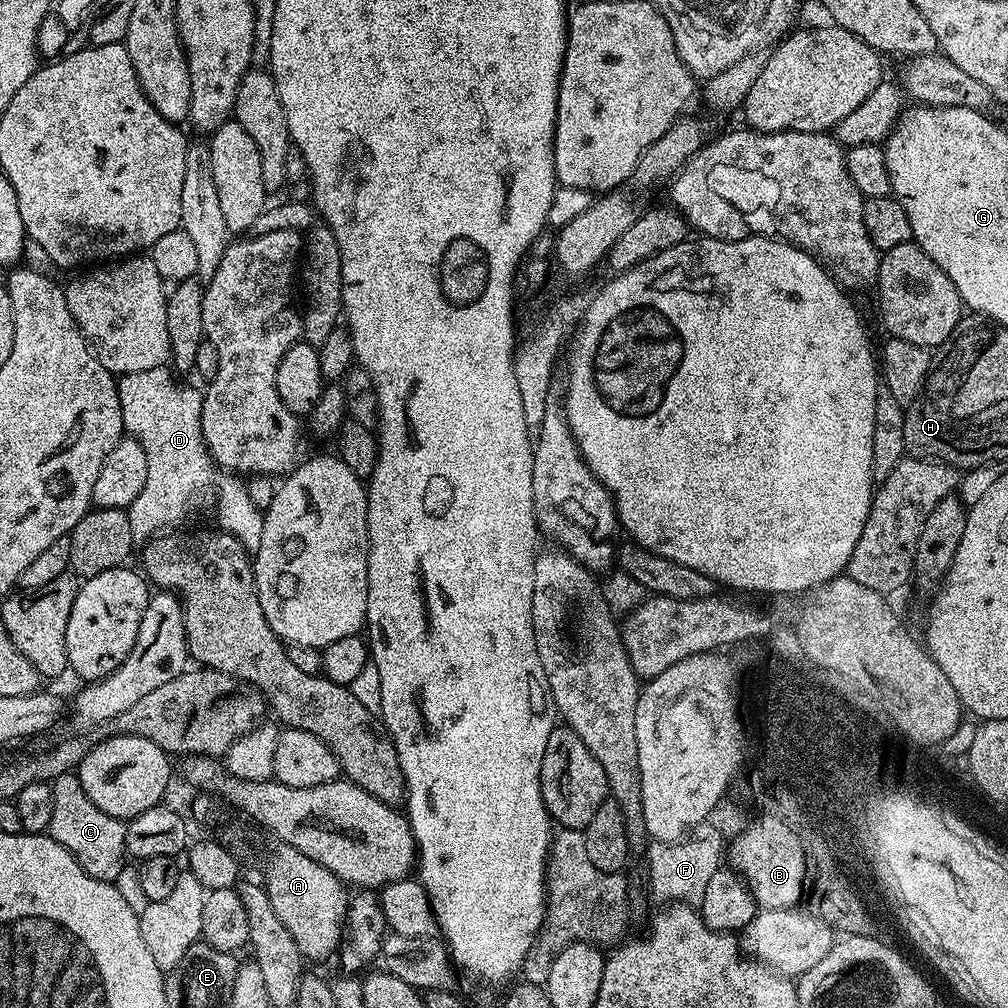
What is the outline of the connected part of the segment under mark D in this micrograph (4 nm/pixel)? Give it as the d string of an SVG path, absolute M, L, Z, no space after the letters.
M165 366L126 373L119 377L116 385L125 433L135 436L142 442L142 450L146 450L146 483L142 485L142 494L138 494L126 510L130 530L137 542L151 540L172 526L167 524L174 523L194 504L210 499L222 483L222 489L216 494L219 529L238 538L249 554L255 554L262 542L264 512L252 500L245 486L247 483L233 475L225 475L209 456L202 434L203 395L199 391L180 392L175 378L173 369Z

